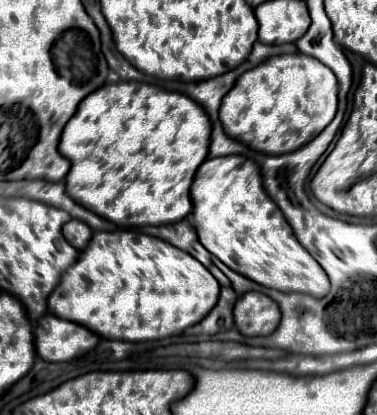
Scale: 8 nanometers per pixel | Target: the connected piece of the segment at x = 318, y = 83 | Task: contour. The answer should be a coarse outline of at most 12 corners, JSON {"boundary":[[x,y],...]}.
{"boundary":[[278,55],[238,77],[220,119],[232,139],[284,155],[338,109],[318,59]]}

